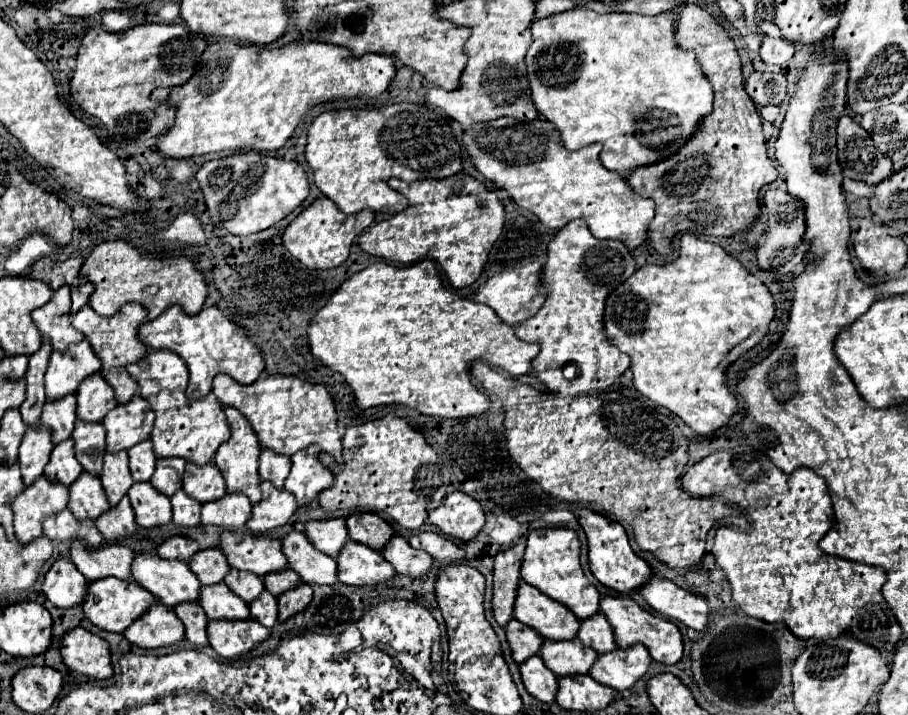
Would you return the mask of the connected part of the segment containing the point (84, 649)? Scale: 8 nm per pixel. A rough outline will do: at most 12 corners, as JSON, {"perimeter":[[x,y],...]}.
{"perimeter":[[83,627],[63,635],[63,663],[95,679],[113,675],[107,641]]}

